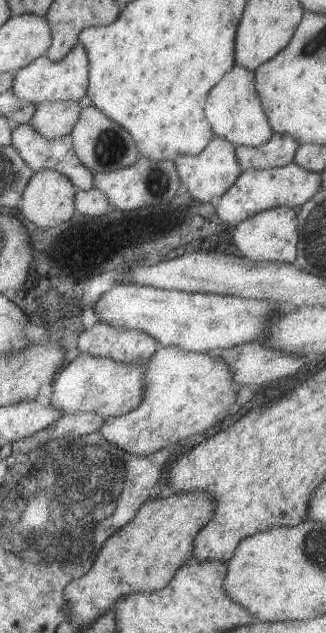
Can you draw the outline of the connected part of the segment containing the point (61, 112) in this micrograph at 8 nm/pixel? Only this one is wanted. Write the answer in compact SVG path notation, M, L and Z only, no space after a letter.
M73 101L39 103L30 123L39 134L55 140L72 134L83 109L79 102Z

